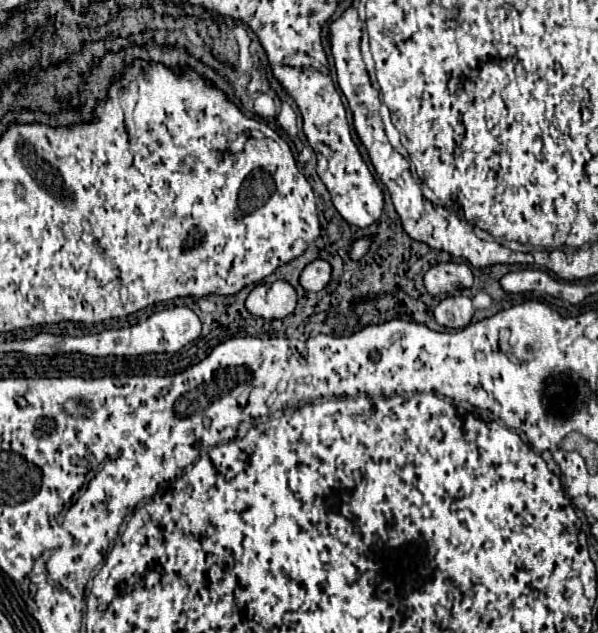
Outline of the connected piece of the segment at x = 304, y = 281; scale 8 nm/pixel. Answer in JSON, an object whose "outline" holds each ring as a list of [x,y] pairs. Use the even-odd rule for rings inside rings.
{"outline":[[[314,260],[302,270],[300,284],[308,292],[320,292],[330,282],[330,274],[332,274],[332,268],[326,260]]]}

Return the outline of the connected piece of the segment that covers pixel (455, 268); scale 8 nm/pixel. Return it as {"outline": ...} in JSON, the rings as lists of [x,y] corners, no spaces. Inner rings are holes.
{"outline":[[[436,264],[426,272],[424,286],[432,296],[454,294],[472,286],[472,272],[466,264]]]}

